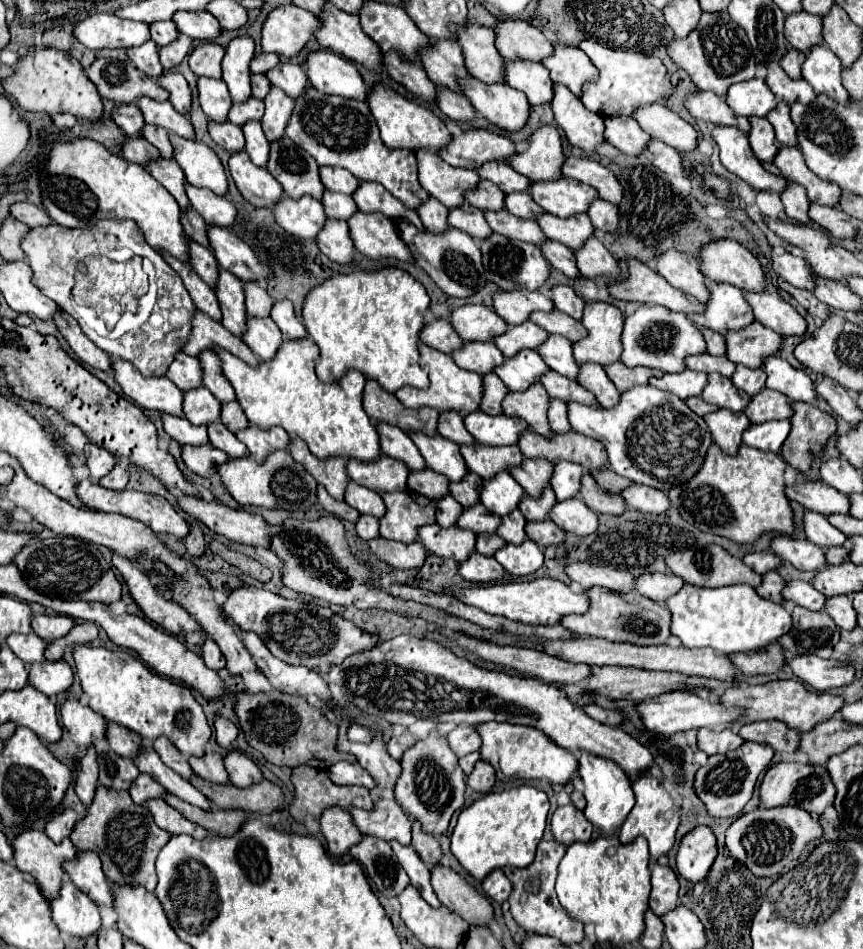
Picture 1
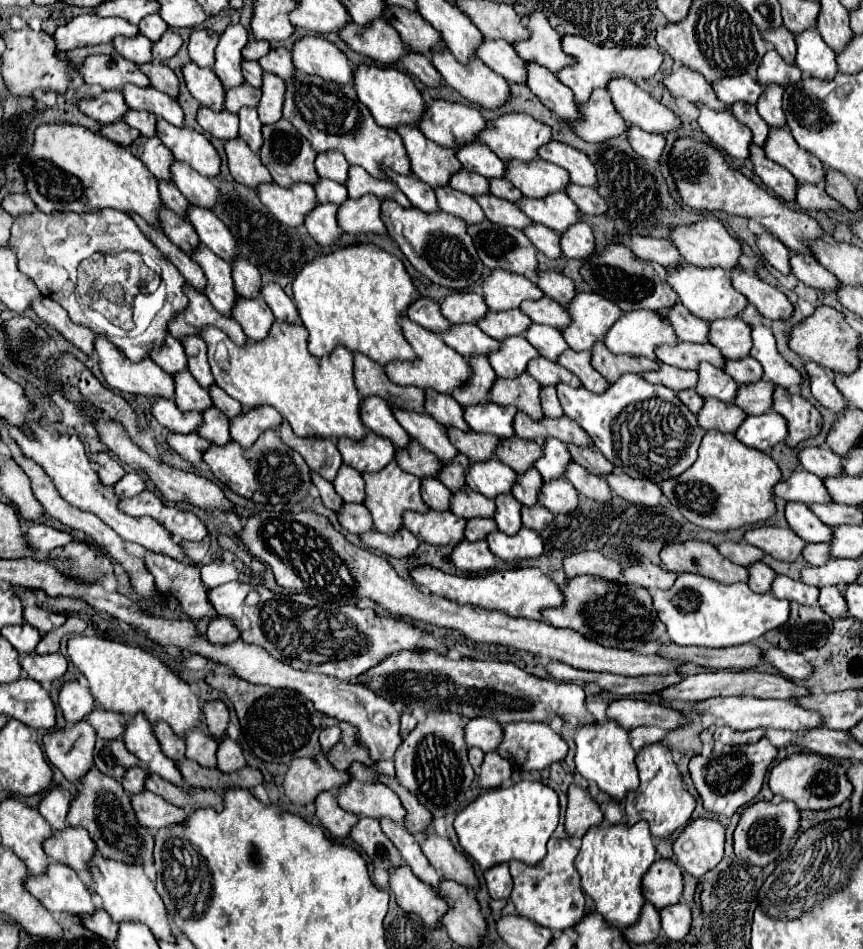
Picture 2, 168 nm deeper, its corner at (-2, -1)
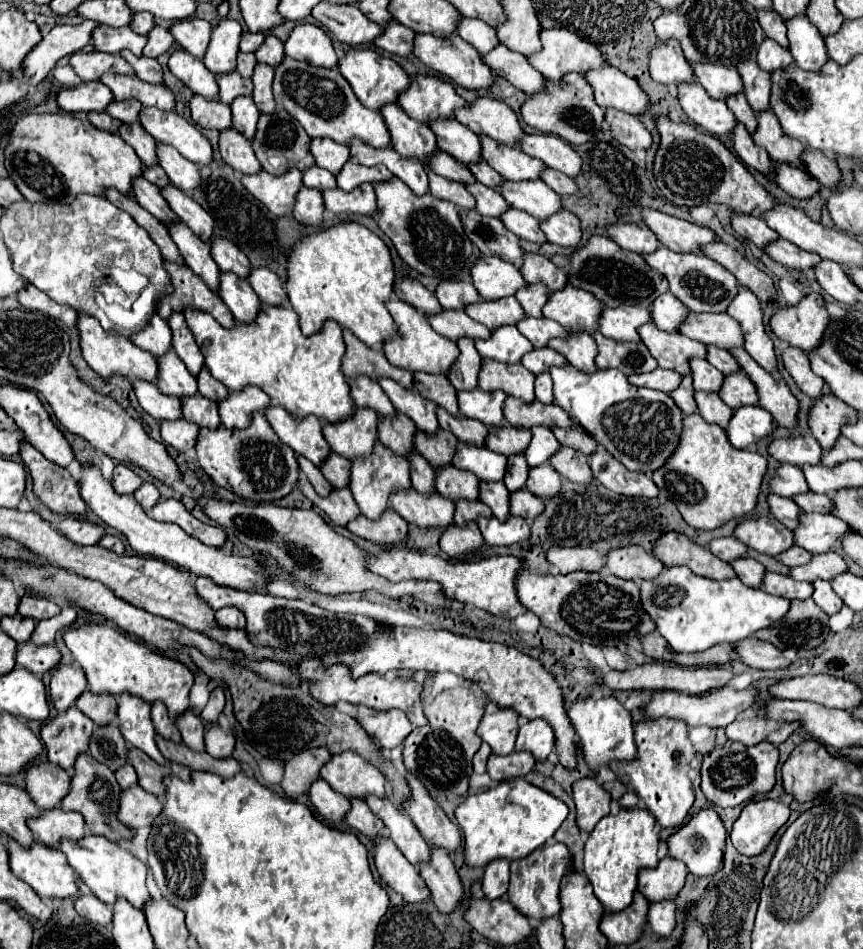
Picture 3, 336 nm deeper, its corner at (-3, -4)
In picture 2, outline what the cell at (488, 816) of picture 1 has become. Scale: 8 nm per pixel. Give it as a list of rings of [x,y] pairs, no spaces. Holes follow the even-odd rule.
[[[519,782],[509,788],[497,788],[497,790],[489,790],[487,794],[481,794],[475,802],[471,802],[463,812],[457,814],[455,832],[463,852],[471,860],[475,860],[481,870],[489,870],[509,860],[519,860],[527,866],[533,866],[545,858],[547,852],[545,844],[551,838],[557,822],[559,822],[559,800],[555,790],[551,790],[541,782]]]

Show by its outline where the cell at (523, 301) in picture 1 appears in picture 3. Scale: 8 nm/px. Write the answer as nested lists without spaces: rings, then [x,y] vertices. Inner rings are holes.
[[[480,255],[470,269],[472,283],[482,299],[502,299],[514,295],[526,285],[520,271],[504,259],[492,255]]]

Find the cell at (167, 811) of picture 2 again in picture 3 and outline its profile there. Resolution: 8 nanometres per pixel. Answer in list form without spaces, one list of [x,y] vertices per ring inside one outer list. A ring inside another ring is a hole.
[[[140,785],[128,787],[120,793],[120,805],[118,805],[118,819],[126,827],[150,827],[154,817],[158,815],[162,803],[156,795],[144,791]]]

